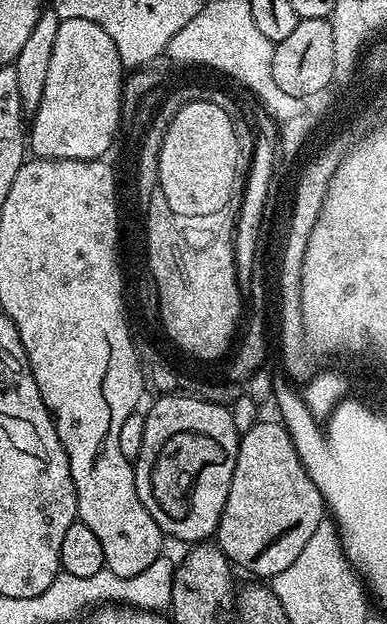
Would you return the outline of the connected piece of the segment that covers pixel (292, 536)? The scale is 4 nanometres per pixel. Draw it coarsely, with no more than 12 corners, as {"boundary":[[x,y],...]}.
{"boundary":[[285,426],[241,433],[216,533],[272,578],[323,518]]}

